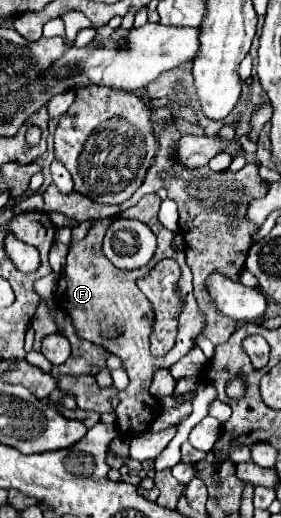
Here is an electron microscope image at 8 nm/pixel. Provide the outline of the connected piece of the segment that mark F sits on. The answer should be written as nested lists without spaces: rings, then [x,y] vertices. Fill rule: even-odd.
[[[148,194],[144,196],[136,206],[128,208],[124,212],[124,218],[140,218],[140,222],[144,222],[158,238],[158,248],[154,252],[156,258],[152,258],[148,262],[148,266],[144,268],[138,268],[138,270],[120,270],[116,268],[114,264],[110,264],[110,260],[104,256],[102,252],[102,238],[104,238],[104,232],[106,228],[112,224],[114,218],[102,218],[102,220],[94,220],[94,226],[92,230],[88,232],[86,238],[82,238],[78,244],[72,244],[70,246],[70,252],[68,252],[68,262],[64,266],[64,272],[58,280],[58,290],[56,290],[56,304],[68,312],[68,316],[72,318],[74,322],[74,328],[76,328],[76,334],[78,338],[82,340],[88,340],[96,346],[102,346],[106,348],[108,352],[116,354],[120,360],[122,360],[122,368],[126,370],[128,378],[130,378],[130,384],[126,386],[124,392],[116,390],[114,386],[110,388],[100,388],[96,382],[90,382],[90,376],[88,374],[82,374],[82,376],[62,376],[58,378],[58,388],[66,394],[72,394],[78,408],[86,408],[86,410],[94,410],[98,414],[102,412],[112,412],[116,414],[116,424],[118,424],[118,430],[120,434],[124,436],[136,436],[140,432],[146,432],[148,426],[156,420],[156,416],[162,412],[162,406],[160,406],[160,400],[154,398],[150,394],[150,384],[152,384],[152,376],[156,372],[156,368],[170,368],[172,364],[176,364],[182,356],[186,356],[192,348],[194,348],[194,340],[196,336],[204,330],[206,326],[206,318],[204,314],[200,314],[200,308],[196,304],[196,298],[192,294],[192,272],[190,268],[186,266],[184,262],[184,252],[182,250],[172,250],[172,238],[174,238],[174,232],[166,230],[160,222],[158,222],[158,206],[160,206],[160,196],[158,194]],[[164,258],[174,258],[180,266],[182,266],[182,278],[178,282],[178,288],[180,292],[186,296],[186,306],[180,314],[180,326],[178,326],[178,340],[176,340],[176,346],[162,358],[154,358],[148,350],[150,342],[150,326],[152,326],[152,314],[150,314],[150,302],[148,298],[138,290],[138,286],[134,284],[136,278],[142,278],[146,276],[154,266],[156,262],[164,260]],[[106,312],[106,320],[108,320],[108,326],[104,328],[110,328],[116,324],[120,324],[120,328],[124,330],[124,334],[118,338],[118,340],[106,340],[100,336],[100,316],[104,316]],[[112,396],[118,396],[120,398],[120,406],[118,408],[112,408],[110,404],[110,398]]]

